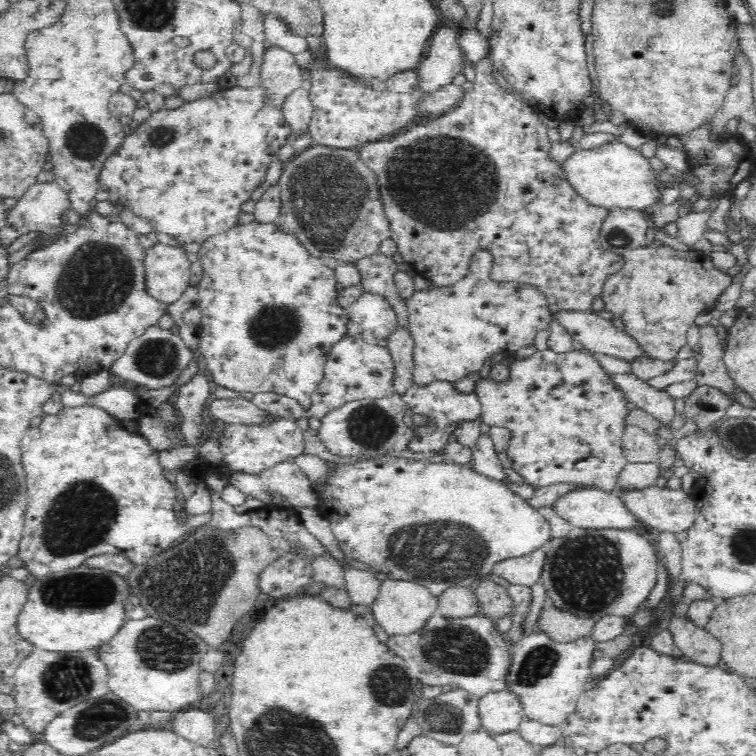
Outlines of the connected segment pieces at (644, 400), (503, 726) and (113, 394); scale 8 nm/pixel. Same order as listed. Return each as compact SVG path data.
M632 373L614 374L612 377L622 385L628 400L634 402L640 410L662 420L668 419L674 412L674 399L664 391L658 391L656 386Z
M508 688L478 697L478 708L481 726L490 733L516 730L524 716L520 699Z
M111 386L94 396L86 396L84 404L102 408L115 419L135 420L138 414L136 410L136 396L118 386Z

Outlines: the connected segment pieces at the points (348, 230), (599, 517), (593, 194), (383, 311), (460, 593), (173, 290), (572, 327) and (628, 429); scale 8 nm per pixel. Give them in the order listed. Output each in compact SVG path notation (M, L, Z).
M312 144L304 151L294 154L283 164L282 170L278 180L281 203L273 223L281 231L296 235L313 255L335 258L339 264L356 264L359 259L378 252L380 243L391 236L390 223L376 184L377 176L362 162L357 150Z
M574 488L560 494L551 507L571 528L635 528L638 522L612 491Z
M608 140L606 144L588 150L578 147L563 164L568 181L580 196L610 210L620 207L644 211L667 199L670 190L665 184L666 176L652 168L649 158L622 140Z
M364 290L346 307L346 315L362 328L364 342L377 345L378 341L397 326L397 316L392 305L382 294Z
M449 584L437 596L437 614L461 617L479 612L479 603L471 585Z
M159 241L148 246L143 260L147 291L154 298L171 304L189 286L191 263L178 246Z
M589 311L556 314L555 318L568 329L576 343L588 350L630 363L646 356L652 358L640 342L625 329L619 330L611 320L602 319Z
M626 424L621 434L621 447L628 463L658 462L659 446L654 434Z

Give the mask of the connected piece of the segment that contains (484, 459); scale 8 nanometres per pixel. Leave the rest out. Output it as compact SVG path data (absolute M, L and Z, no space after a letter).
M480 433L480 436L476 438L474 446L471 448L472 462L470 467L480 475L501 481L506 485L508 478L502 472L504 467L500 466L498 462L496 452L490 450L490 437L488 433Z

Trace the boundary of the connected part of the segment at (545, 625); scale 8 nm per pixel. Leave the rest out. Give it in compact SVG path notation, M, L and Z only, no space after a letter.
M547 601L538 612L536 628L539 634L552 642L571 643L575 638L590 635L593 621L561 610Z

